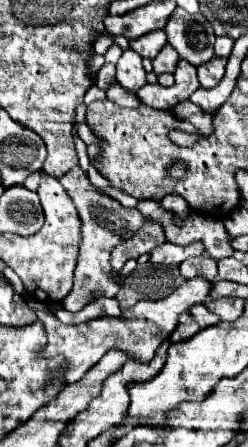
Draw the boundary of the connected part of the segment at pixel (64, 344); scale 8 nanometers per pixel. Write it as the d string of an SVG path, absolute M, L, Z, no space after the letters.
M197 276L191 280L185 280L171 296L163 298L163 300L141 300L135 306L127 308L121 316L103 316L85 324L77 324L77 326L67 326L63 322L57 320L57 316L53 312L45 312L45 310L37 310L37 318L43 320L45 330L47 330L47 346L43 356L65 356L65 360L69 362L69 372L65 376L65 382L77 382L83 378L83 374L93 368L101 356L109 350L109 348L121 348L125 352L129 352L133 358L139 360L151 360L155 356L155 350L159 348L159 344L171 336L171 332L177 328L179 324L179 316L183 312L187 312L193 304L203 304L209 294L211 294L213 282Z

